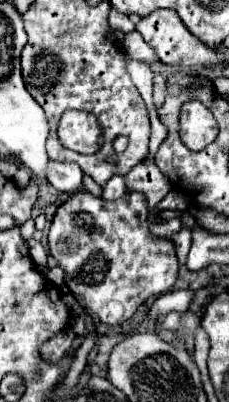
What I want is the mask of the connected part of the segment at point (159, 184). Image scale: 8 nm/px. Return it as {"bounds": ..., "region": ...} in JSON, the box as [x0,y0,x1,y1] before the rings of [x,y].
{"bounds":[126,155,172,211],"region":[[[150,155],[142,163],[138,163],[126,175],[126,183],[128,183],[130,191],[140,191],[140,193],[146,195],[149,211],[156,207],[160,203],[160,199],[172,189],[172,185],[168,183],[168,179],[156,167],[154,155]]]}

